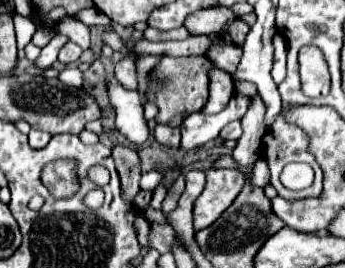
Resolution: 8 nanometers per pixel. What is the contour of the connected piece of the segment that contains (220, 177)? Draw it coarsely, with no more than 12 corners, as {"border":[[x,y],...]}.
{"border":[[207,169],[195,231],[215,223],[245,185],[233,169]]}

